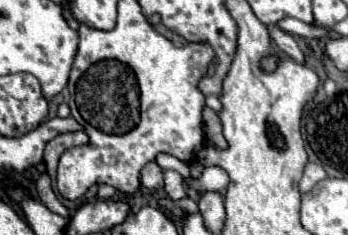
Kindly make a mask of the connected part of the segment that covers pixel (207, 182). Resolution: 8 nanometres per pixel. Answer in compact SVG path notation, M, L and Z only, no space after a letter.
M209 167L203 169L199 179L185 179L185 185L197 191L219 191L225 189L229 185L229 175L225 175L225 171L221 167Z

